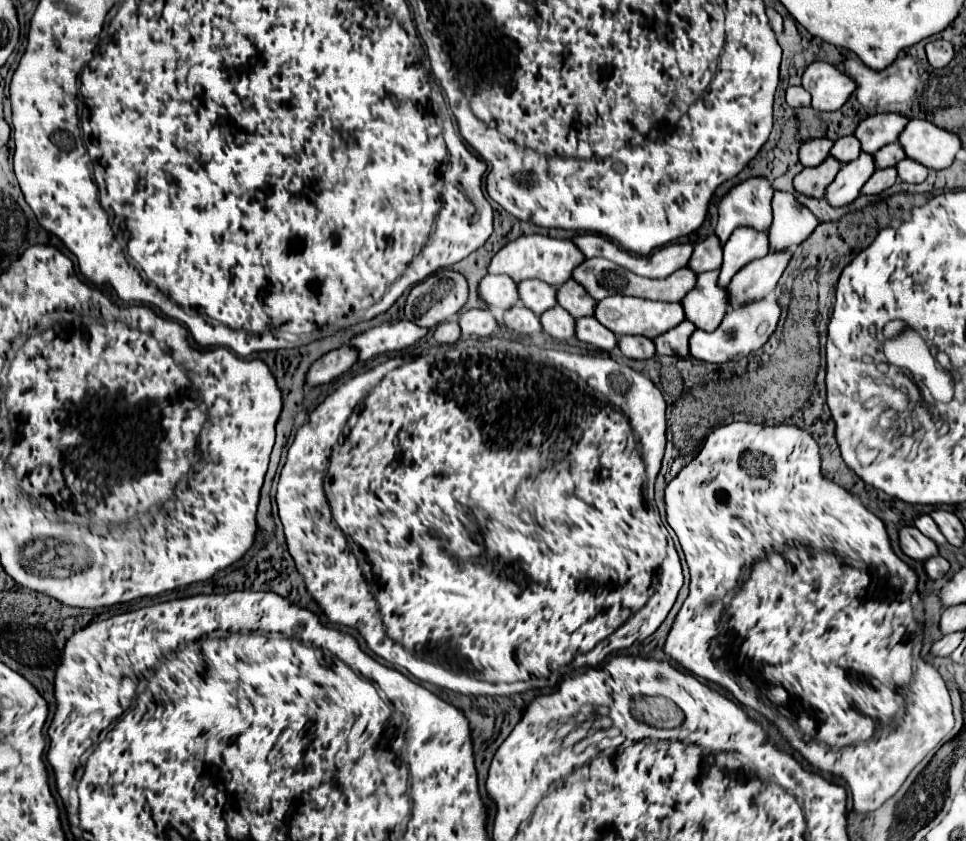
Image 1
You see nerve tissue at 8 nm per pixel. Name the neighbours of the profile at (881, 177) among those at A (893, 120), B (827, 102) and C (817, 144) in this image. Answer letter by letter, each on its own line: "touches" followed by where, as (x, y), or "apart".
A: apart
B: apart
C: apart

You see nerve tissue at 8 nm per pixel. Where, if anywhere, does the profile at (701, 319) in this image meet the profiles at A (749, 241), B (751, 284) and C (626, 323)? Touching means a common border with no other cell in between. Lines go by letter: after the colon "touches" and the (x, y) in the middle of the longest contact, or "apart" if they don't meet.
A: touches (717, 280)
B: touches (728, 297)
C: touches (684, 311)

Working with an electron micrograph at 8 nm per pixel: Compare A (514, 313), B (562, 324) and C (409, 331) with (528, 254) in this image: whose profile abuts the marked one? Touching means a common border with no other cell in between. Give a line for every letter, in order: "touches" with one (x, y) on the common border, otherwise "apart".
A: apart
B: apart
C: apart

